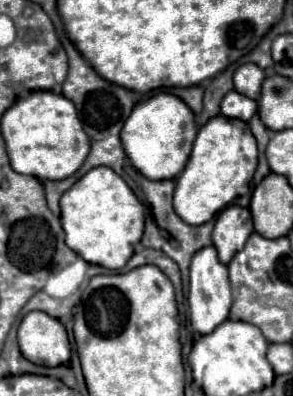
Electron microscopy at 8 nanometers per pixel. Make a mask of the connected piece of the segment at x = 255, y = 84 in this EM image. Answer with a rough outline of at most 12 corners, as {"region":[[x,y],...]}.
{"region":[[257,64],[235,72],[235,90],[259,100],[265,72]]}

